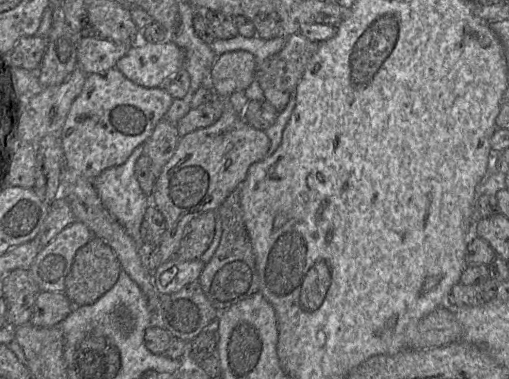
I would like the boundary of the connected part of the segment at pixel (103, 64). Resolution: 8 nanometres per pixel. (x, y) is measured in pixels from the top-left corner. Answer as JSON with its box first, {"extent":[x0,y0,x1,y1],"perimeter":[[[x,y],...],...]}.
{"extent":[77,33,131,74],"perimeter":[[[93,33],[83,35],[77,49],[77,67],[86,74],[107,71],[115,67],[131,45],[101,38]]]}

